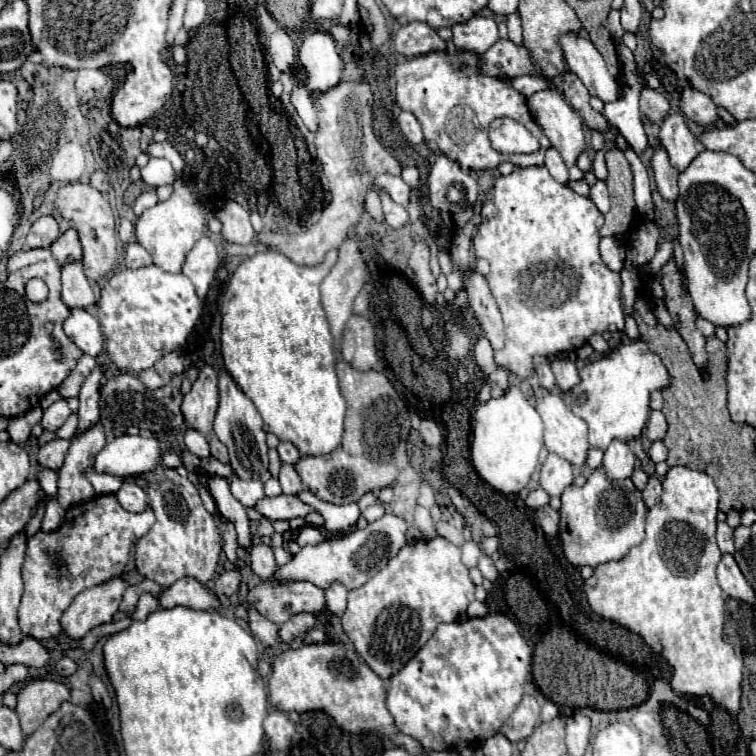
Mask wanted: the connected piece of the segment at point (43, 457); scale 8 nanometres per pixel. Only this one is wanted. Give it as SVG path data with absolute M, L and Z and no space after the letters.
M54 438L52 442L40 446L38 462L40 462L44 468L60 470L62 464L64 464L64 456L66 456L66 452L68 452L68 446L70 446L68 440L64 440L64 438Z

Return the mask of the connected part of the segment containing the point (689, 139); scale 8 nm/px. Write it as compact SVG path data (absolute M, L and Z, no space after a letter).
M668 114L660 126L660 142L670 156L670 164L682 172L698 156L700 144L688 130L682 114Z

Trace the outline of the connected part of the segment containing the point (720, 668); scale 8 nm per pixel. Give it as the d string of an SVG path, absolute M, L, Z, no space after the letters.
M672 466L662 480L662 500L648 510L646 538L624 556L624 560L610 560L594 568L594 574L584 582L584 592L590 608L612 622L638 634L651 648L662 648L660 654L674 668L670 684L680 694L712 696L730 714L740 710L740 682L742 660L736 658L734 648L724 642L724 594L716 580L716 564L720 550L716 544L716 512L718 490L706 472L688 466Z

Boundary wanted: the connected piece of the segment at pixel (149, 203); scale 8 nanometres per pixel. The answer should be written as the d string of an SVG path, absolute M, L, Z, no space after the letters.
M150 190L150 192L144 192L144 194L138 196L138 200L136 200L136 204L132 206L132 210L134 210L136 216L140 216L146 208L152 208L152 206L156 206L156 204L158 204L158 196L156 196L154 190Z

